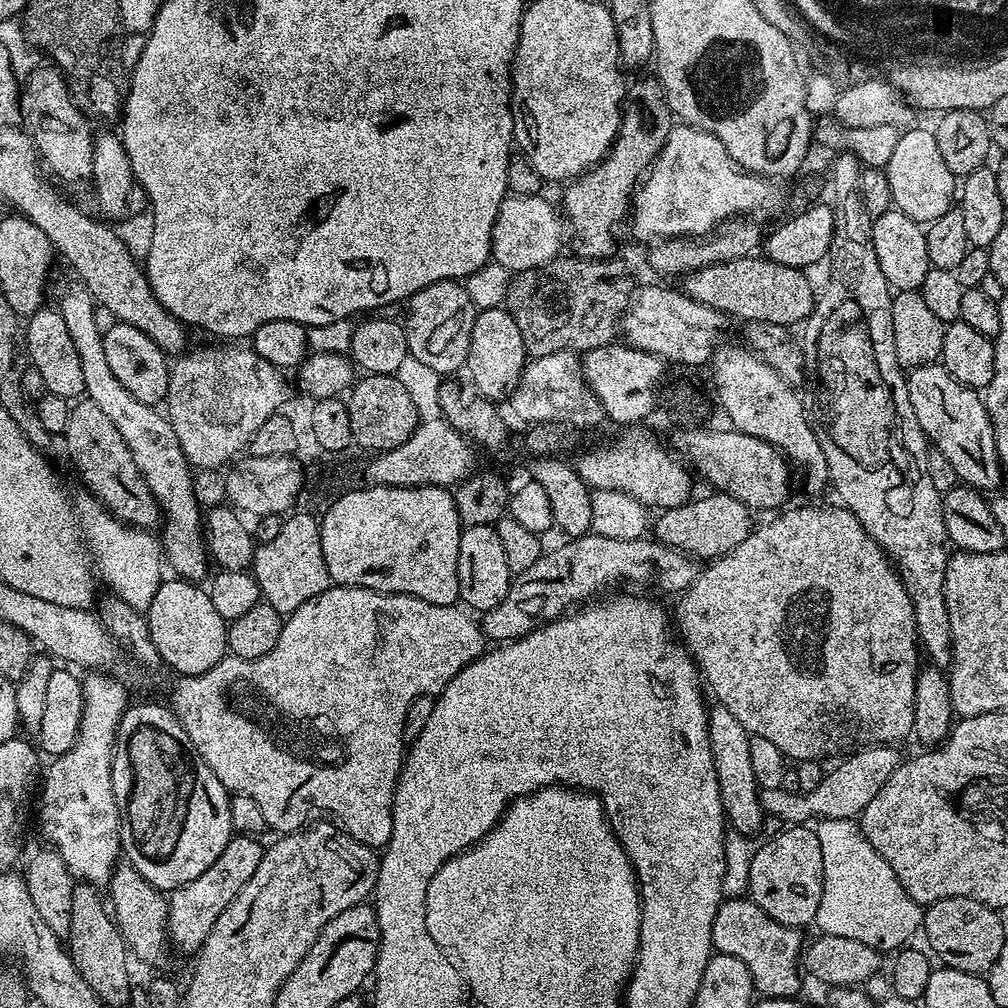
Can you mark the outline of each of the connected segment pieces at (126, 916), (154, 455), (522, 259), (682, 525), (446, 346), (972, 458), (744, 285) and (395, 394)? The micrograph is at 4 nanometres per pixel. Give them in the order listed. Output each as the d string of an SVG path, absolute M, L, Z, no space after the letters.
M121 863L114 871L110 881L110 911L120 927L122 938L129 946L131 955L144 964L160 964L170 953L168 939L168 896L158 891L131 864Z
M72 278L72 281L60 292L60 301L58 307L62 314L62 319L66 322L66 327L70 329L70 338L74 338L74 346L78 349L78 359L82 361L82 374L86 377L86 386L84 391L87 399L98 402L102 410L110 417L110 422L118 426L122 438L126 438L126 446L134 454L138 462L141 474L146 478L154 498L160 504L162 513L162 551L166 557L166 564L169 569L172 568L177 577L193 582L203 581L203 576L209 575L208 564L210 565L210 553L206 543L206 528L202 523L202 512L200 516L200 500L196 497L196 488L192 485L193 469L190 467L186 454L182 452L182 446L178 442L178 434L174 434L174 426L169 422L167 415L159 407L139 401L133 394L130 394L122 382L114 376L110 365L106 362L105 347L103 345L104 332L102 325L96 321L96 312L98 305L95 298L90 294L90 290L79 279Z
M543 195L505 196L498 206L498 218L492 227L492 254L491 259L501 264L511 274L530 270L534 266L542 266L554 257L561 255L560 248L560 220L559 211L552 209L548 200L543 200Z
M709 491L709 496L697 495L686 504L665 508L656 520L655 539L669 549L689 552L692 556L701 556L704 562L711 562L717 556L734 550L752 533L754 527L753 509L747 508L738 498L725 492Z
M458 280L434 282L418 290L406 301L408 317L402 320L408 355L418 358L423 365L447 374L465 367L470 354L470 334L474 334L474 322L478 311L465 285Z
M940 362L911 369L906 379L910 406L914 406L918 426L922 426L935 451L946 454L950 466L954 466L957 481L984 494L996 490L991 488L999 486L1006 472L1000 467L998 442L994 442L994 426L990 422L983 395L954 379Z
M753 254L692 270L681 279L680 288L692 300L710 305L725 315L742 318L741 321L774 322L790 328L808 319L816 301L816 292L807 276L803 269Z
M364 374L353 383L346 396L350 410L350 430L353 445L358 449L369 448L369 453L389 452L414 434L414 430L422 423L409 391L394 374Z

